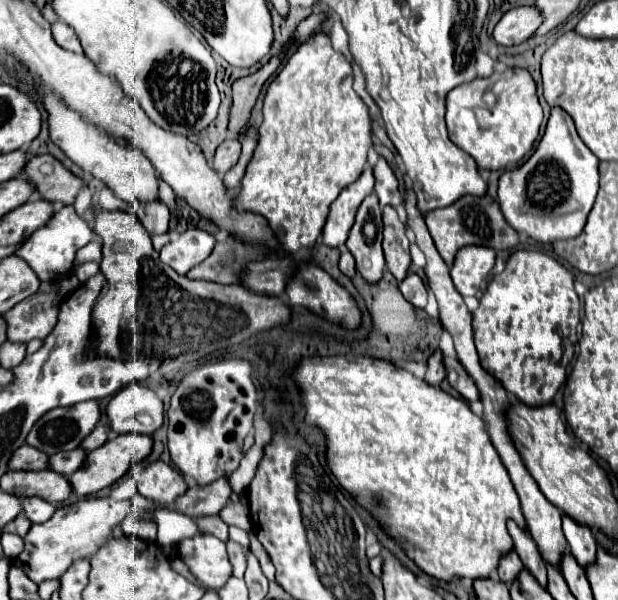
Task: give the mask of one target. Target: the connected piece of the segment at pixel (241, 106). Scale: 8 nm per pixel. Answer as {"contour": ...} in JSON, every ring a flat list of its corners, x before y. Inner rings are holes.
{"contour":[[288,45,282,47,280,55,270,57,270,61,266,65,262,65,256,73,250,73,246,77,240,77,234,81,232,85,232,95,234,95,234,103,232,103,232,111,230,111,230,125,228,129,234,131,236,135,242,135,242,127,248,125,250,121,250,111,260,95,260,89,264,85,264,81,278,69,280,61,282,61,282,53,288,49]]}

